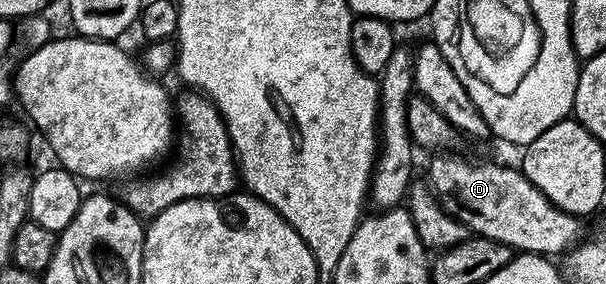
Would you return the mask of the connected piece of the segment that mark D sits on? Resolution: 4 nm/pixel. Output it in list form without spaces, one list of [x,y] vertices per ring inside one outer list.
[[[457,152],[442,153],[437,156],[442,158],[437,158],[430,164],[427,185],[437,195],[437,200],[444,206],[445,211],[453,218],[458,218],[474,235],[499,240],[512,246],[517,252],[542,256],[564,255],[582,241],[582,219],[551,204],[551,200],[547,200],[547,196],[543,196],[543,192],[539,192],[539,188],[535,188],[535,184],[531,184],[531,180],[527,180],[520,169],[496,166],[493,162],[468,162],[467,159],[453,153]]]

